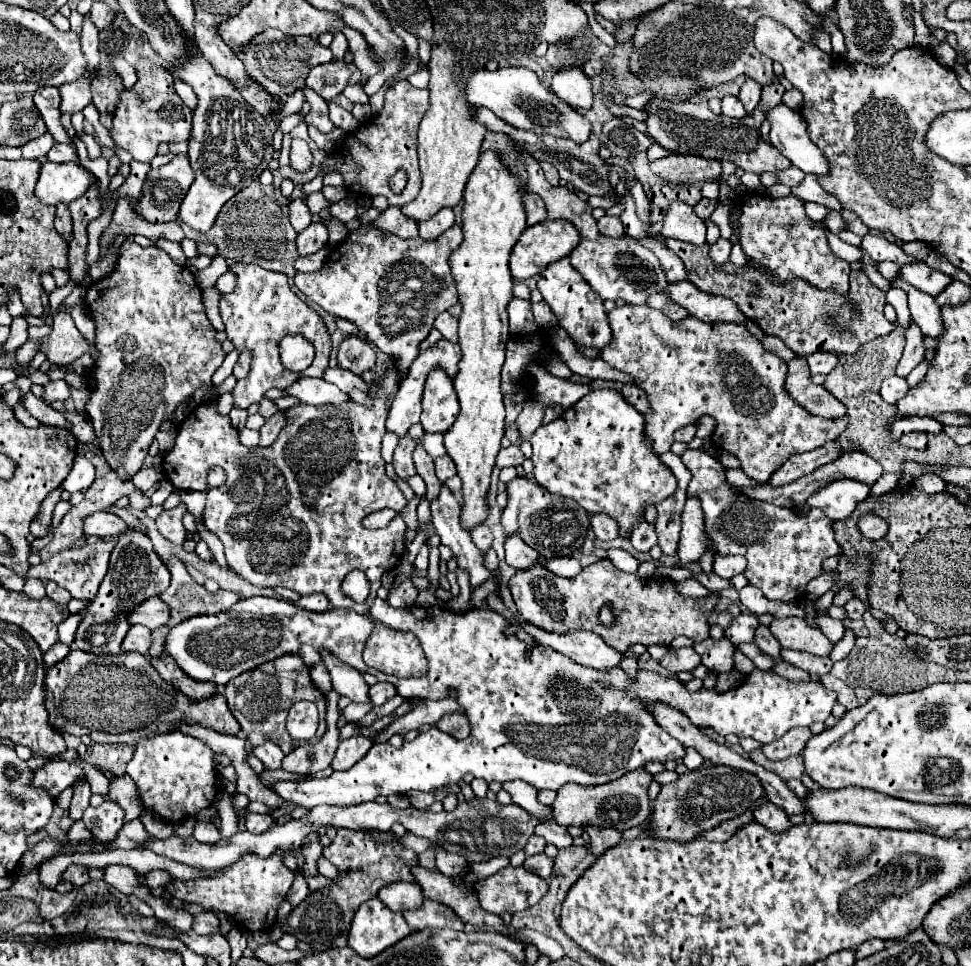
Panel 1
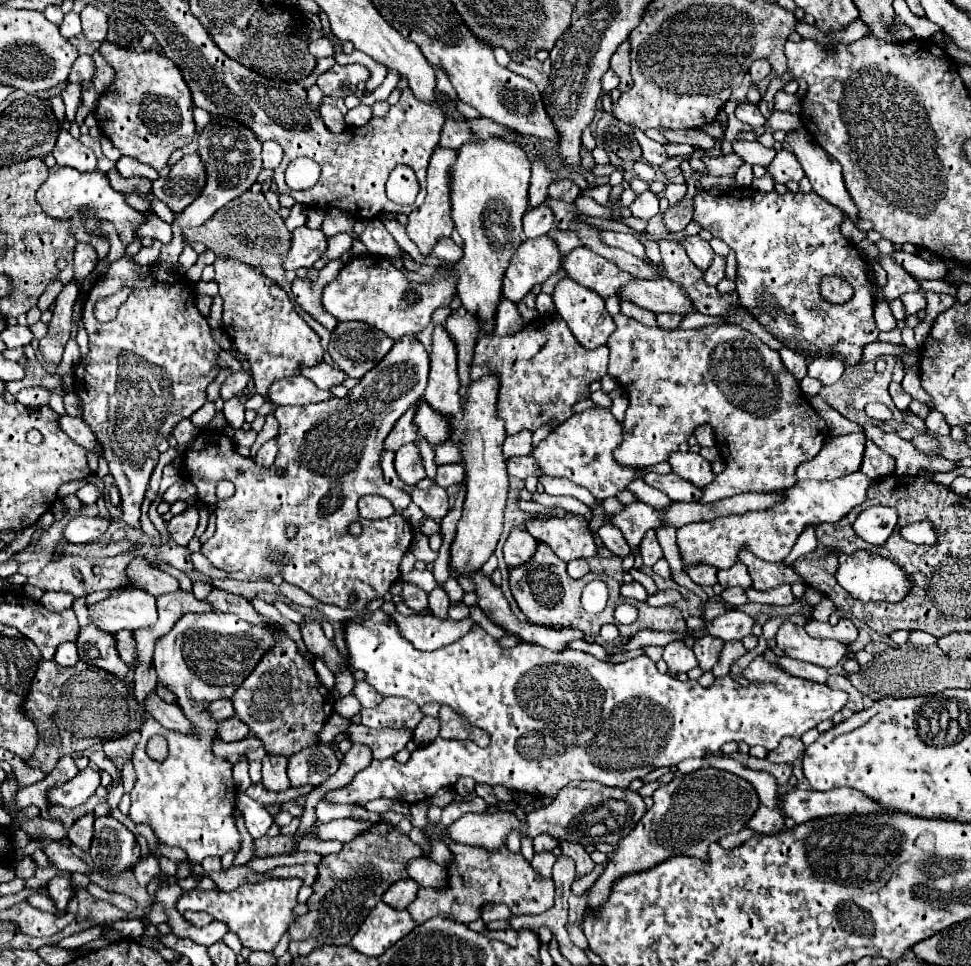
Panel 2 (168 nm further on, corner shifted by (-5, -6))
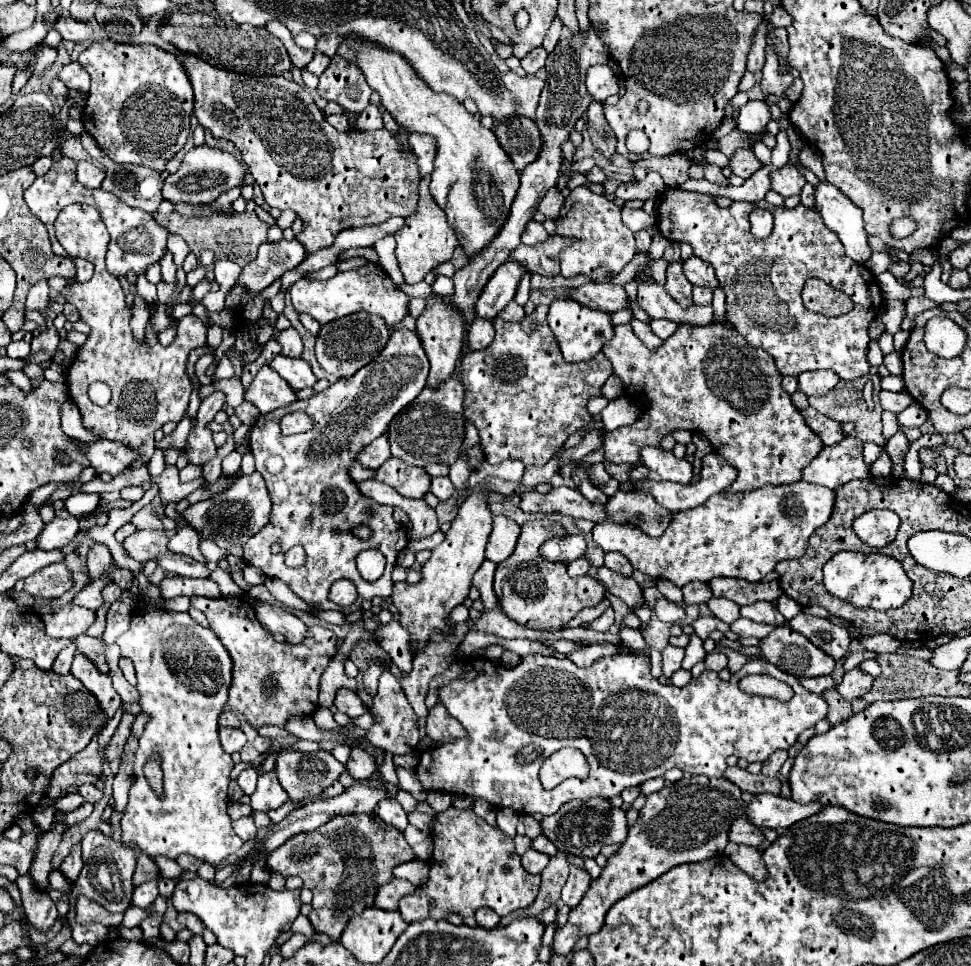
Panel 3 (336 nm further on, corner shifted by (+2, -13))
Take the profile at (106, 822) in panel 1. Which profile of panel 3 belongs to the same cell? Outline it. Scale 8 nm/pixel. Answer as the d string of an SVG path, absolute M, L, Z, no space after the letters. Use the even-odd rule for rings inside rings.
M88 832L82 840L82 860L84 868L74 882L72 894L84 894L108 912L124 914L132 906L132 874L136 866L136 854L130 848L124 848L120 842L114 842L110 836L104 836L102 832Z

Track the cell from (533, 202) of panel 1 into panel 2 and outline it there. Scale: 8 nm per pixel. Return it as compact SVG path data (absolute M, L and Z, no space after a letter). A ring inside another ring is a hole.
M547 205L531 207L523 215L523 227L525 227L525 237L541 237L551 233L557 225L553 219L553 211Z

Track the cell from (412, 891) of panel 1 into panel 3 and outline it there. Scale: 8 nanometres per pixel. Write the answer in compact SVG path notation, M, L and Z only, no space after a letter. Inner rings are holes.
M392 878L388 884L380 886L380 892L376 894L374 904L382 910L396 910L398 908L398 900L402 896L408 896L416 890L416 886L408 880L400 880L400 878Z

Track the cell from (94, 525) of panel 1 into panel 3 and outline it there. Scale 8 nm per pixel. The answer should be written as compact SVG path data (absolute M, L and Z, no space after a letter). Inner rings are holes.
M54 516L44 530L38 536L36 546L40 550L54 550L54 548L64 548L68 542L72 542L80 532L78 520L74 516L62 518L62 516Z

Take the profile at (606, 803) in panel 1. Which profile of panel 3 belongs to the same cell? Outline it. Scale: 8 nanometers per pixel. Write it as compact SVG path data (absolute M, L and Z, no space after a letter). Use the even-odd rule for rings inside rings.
M590 798L586 802L572 800L564 804L556 814L546 816L542 820L542 830L552 844L566 854L582 856L582 858L594 858L600 854L600 846L606 844L620 844L626 840L628 828L626 828L626 814L620 808L614 808L608 800L602 798Z

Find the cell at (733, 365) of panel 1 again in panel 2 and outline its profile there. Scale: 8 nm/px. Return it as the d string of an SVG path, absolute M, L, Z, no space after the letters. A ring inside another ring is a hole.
M621 313L615 315L613 321L617 329L607 341L607 347L611 349L609 375L627 389L631 403L623 419L623 443L613 453L615 461L621 465L651 467L667 461L667 457L675 453L701 423L707 423L715 429L715 443L727 467L703 489L699 503L711 503L747 491L771 493L789 489L795 485L795 469L821 451L829 435L825 421L807 403L799 389L799 381L783 367L779 353L769 349L753 333L739 325L707 325L699 329L665 331L661 327L647 327Z

